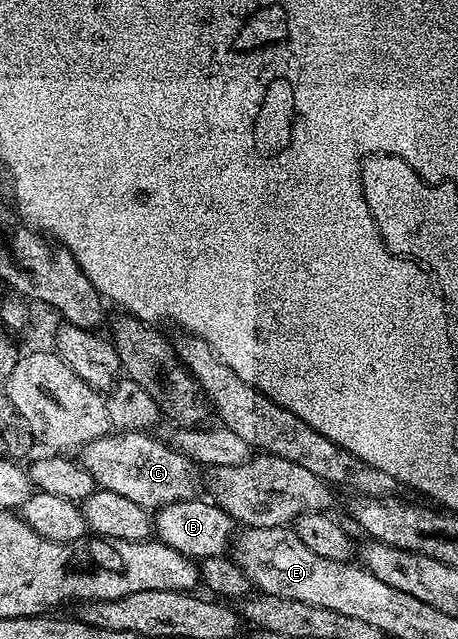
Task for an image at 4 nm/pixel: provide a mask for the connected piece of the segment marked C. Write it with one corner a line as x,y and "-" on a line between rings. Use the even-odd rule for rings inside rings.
146,431
125,432
124,434
106,434
87,442
79,449
79,463
93,476
97,488
111,490
115,494
123,494
123,498
131,498
131,502
139,502
139,506
156,510
171,502
192,500
198,495
197,487
202,487
203,476
200,476
199,465
192,457
185,455
172,443
164,444
156,440

